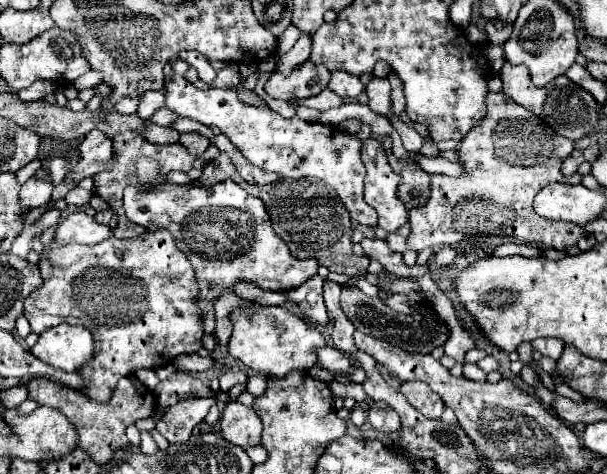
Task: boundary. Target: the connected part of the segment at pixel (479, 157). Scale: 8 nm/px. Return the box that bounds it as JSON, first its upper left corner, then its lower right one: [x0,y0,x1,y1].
[409,92,585,252]

